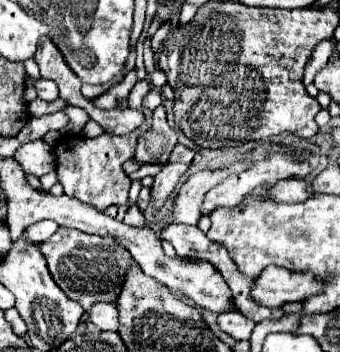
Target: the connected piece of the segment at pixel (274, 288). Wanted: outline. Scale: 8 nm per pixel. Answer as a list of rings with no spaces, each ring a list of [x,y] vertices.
[[[268,266],[252,284],[252,298],[262,306],[280,308],[286,302],[302,302],[320,292],[322,286],[310,272],[288,272],[280,266]]]

